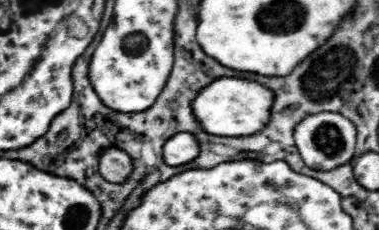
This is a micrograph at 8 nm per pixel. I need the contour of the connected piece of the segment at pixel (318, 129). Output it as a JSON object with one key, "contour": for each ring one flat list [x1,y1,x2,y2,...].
{"contour":[[321,111,321,113,315,113,315,115,307,115,295,127,295,145,299,149,301,159,311,169,329,171,329,169,335,169,343,163,349,163,353,159,355,139,357,139,355,125,349,119,345,119,341,113]]}

